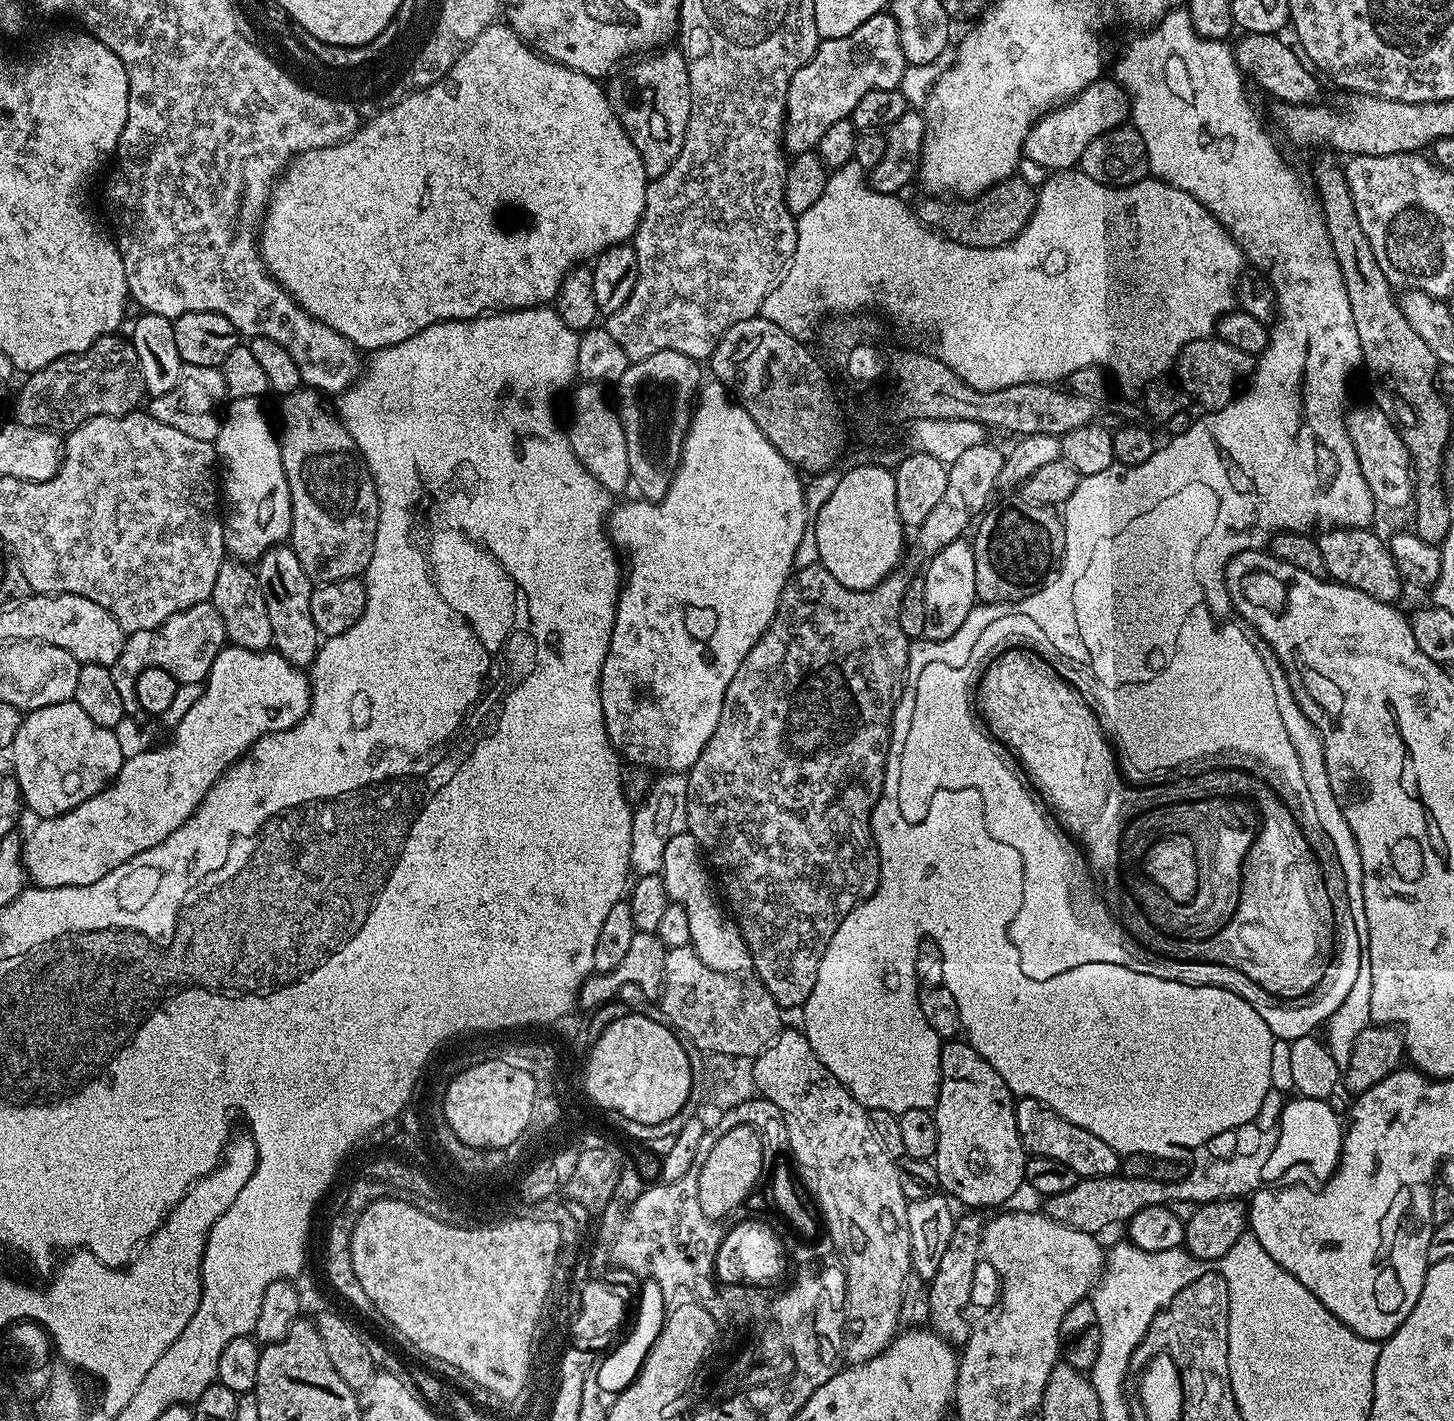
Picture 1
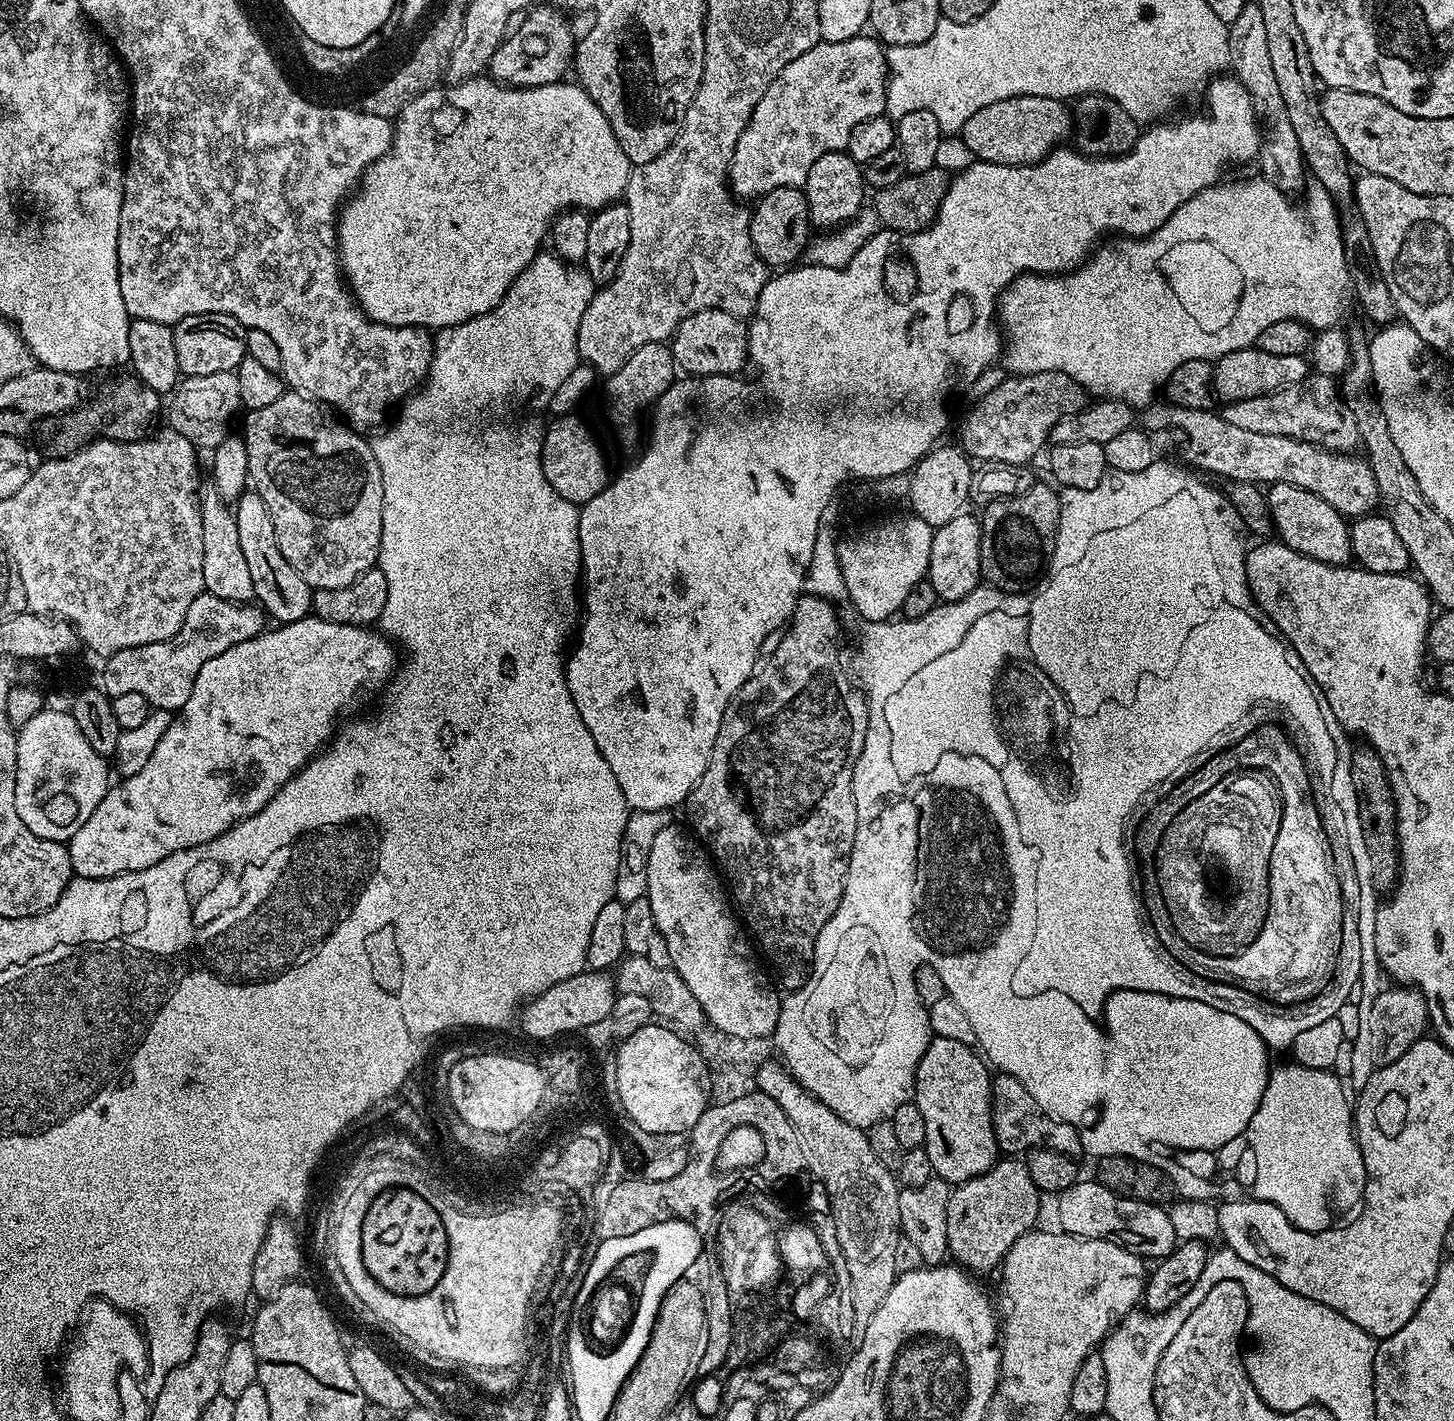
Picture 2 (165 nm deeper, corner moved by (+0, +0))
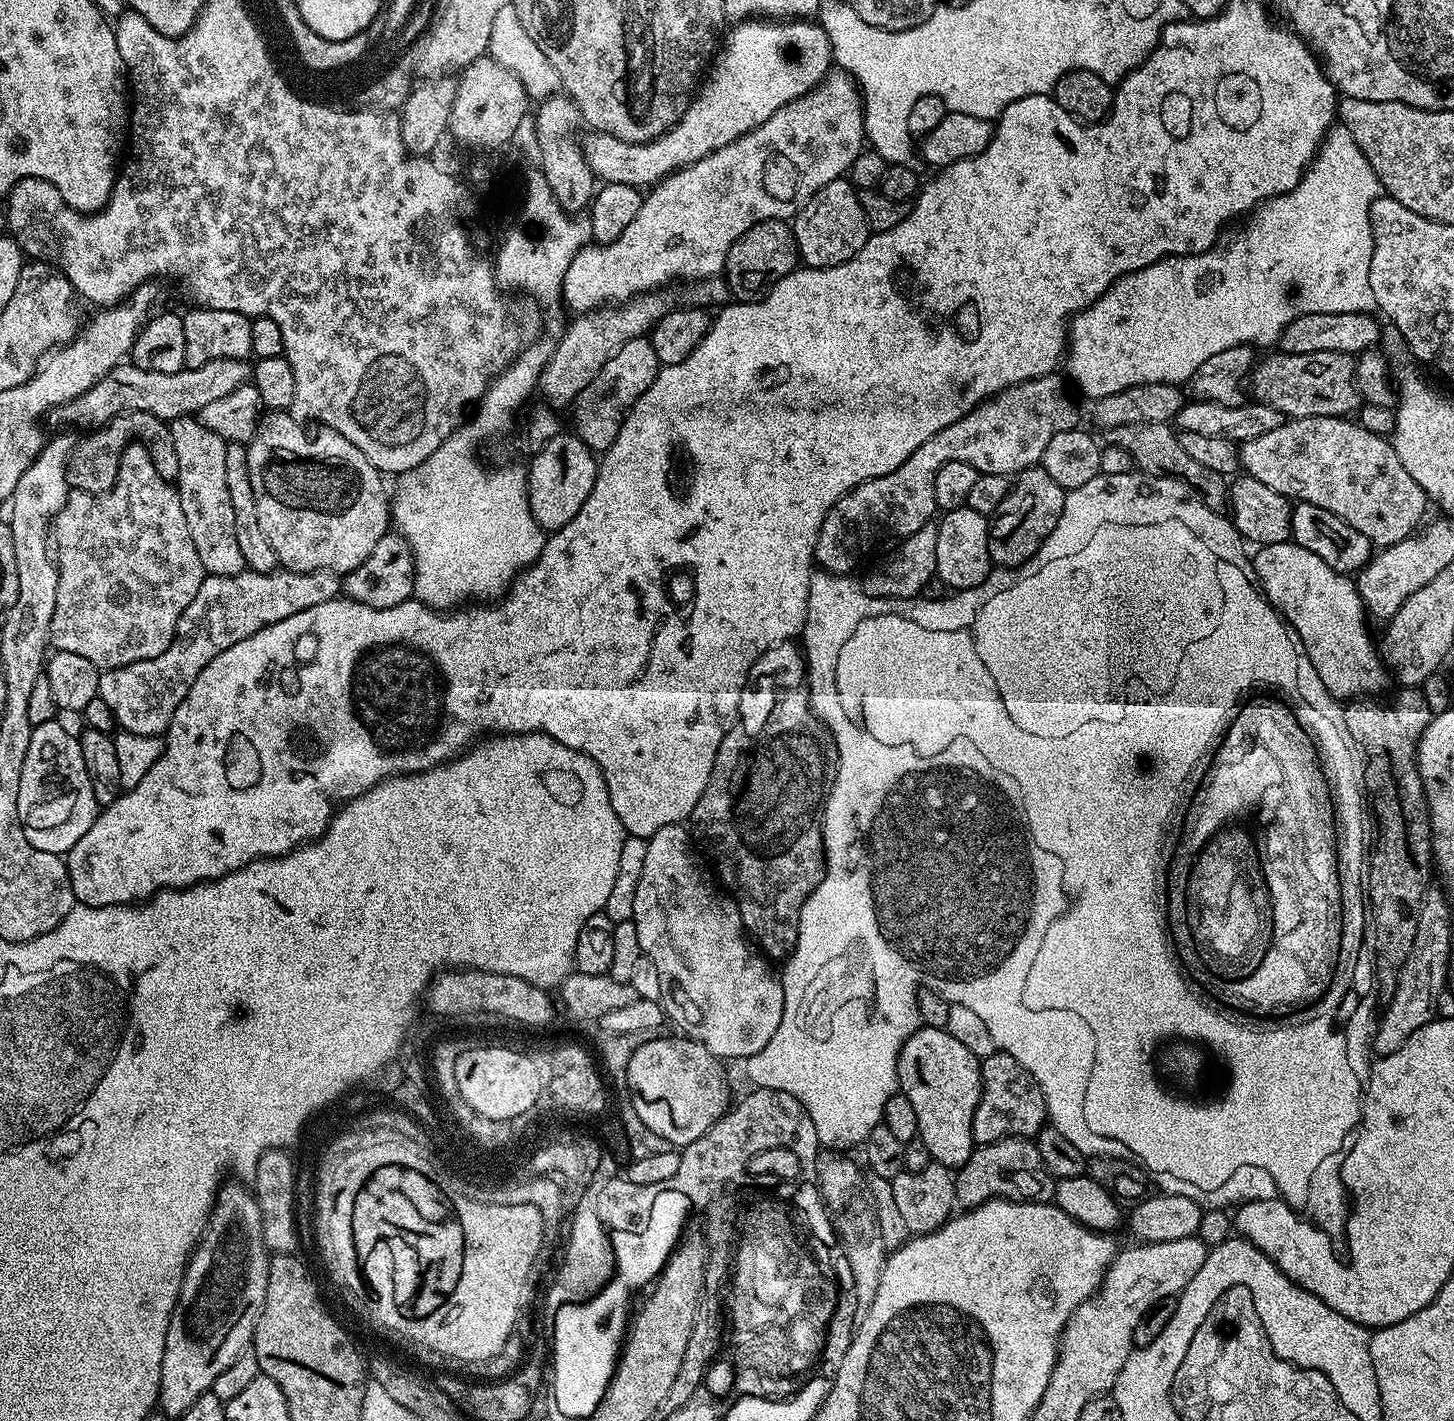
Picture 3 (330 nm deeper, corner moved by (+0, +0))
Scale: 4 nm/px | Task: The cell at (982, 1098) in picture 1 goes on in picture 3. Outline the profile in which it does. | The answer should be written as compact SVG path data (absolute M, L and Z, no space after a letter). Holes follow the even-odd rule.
M917 1028L905 1040L896 1063L896 1082L899 1095L910 1098L910 1106L914 1106L914 1114L918 1117L917 1137L926 1144L931 1159L937 1164L958 1170L970 1158L974 1147L972 1127L974 1126L974 1110L980 1101L980 1061L952 1037L946 1028Z

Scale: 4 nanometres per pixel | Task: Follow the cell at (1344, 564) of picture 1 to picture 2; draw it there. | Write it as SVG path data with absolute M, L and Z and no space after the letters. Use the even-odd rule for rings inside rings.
M1290 482L1271 485L1267 489L1266 499L1279 543L1323 564L1344 566L1353 559L1349 521L1338 510L1334 510L1330 502Z

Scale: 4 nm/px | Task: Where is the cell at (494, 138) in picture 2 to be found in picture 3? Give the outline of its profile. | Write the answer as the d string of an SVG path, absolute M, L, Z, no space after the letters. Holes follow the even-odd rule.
M753 18L737 23L733 28L736 29L729 34L728 45L715 53L692 103L670 131L649 144L622 142L605 132L592 132L589 140L583 141L584 156L596 177L609 184L655 185L665 176L690 167L712 152L722 150L722 146L734 142L752 128L757 128L759 124L766 122L766 118L770 118L770 114L794 102L799 96L807 96L833 67L832 47L819 23L809 22L804 18L792 18L787 22Z

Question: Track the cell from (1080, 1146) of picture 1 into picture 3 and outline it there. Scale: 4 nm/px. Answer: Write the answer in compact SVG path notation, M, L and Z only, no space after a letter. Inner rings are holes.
M995 1051L980 1061L980 1101L974 1110L972 1139L977 1145L989 1144L1007 1136L1035 1137L1048 1120L1048 1107L1032 1075L1010 1054Z

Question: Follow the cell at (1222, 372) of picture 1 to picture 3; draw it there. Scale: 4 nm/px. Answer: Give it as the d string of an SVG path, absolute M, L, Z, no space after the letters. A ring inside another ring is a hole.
M1280 352L1275 354L1276 356L1268 356L1259 361L1255 365L1254 371L1250 377L1250 392L1252 392L1257 401L1266 406L1270 406L1274 410L1278 410L1281 417L1284 418L1295 418L1301 420L1307 416L1342 416L1345 418L1351 417L1353 413L1361 407L1362 399L1359 392L1358 382L1356 381L1356 364L1357 357L1350 352L1319 352L1318 354L1286 354L1285 352Z

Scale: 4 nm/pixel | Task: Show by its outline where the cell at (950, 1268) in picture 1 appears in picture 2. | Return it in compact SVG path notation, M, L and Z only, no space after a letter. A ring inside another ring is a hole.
M1000 1158L986 1174L978 1174L978 1178L970 1178L966 1182L955 1185L949 1191L946 1202L946 1242L948 1256L959 1267L969 1273L992 1272L1001 1267L1005 1253L1018 1237L1037 1227L1036 1219L1040 1216L1040 1199L1042 1193L1034 1186L1034 1178L1026 1170L1023 1159Z

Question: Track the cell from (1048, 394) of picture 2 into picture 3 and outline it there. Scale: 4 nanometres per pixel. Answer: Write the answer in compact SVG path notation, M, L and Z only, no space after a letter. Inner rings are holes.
M1051 372L1002 390L964 416L957 416L950 426L932 433L929 440L922 442L922 446L918 446L902 466L890 470L890 474L870 478L857 488L851 488L834 502L822 522L815 563L825 572L852 574L856 563L871 550L872 544L879 540L896 542L902 536L914 536L918 530L929 527L928 519L938 512L934 478L946 462L966 462L974 466L976 472L1007 478L1037 467L1050 438L1062 430L1077 427L1079 421L1076 419L1080 412L1068 393L1065 377L1061 376Z

